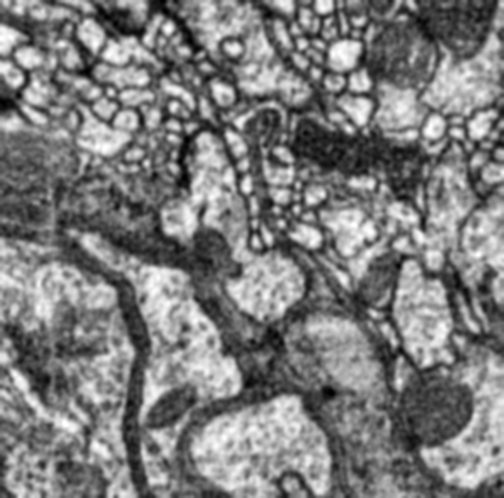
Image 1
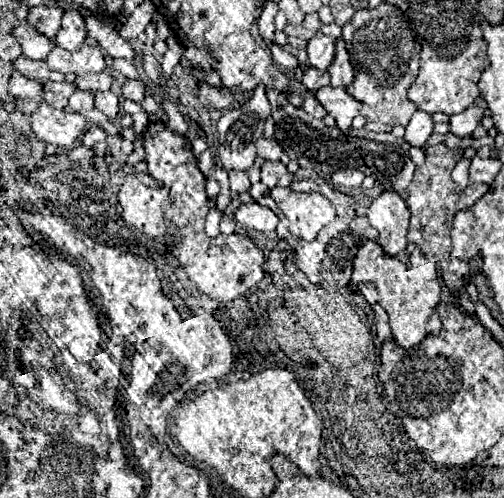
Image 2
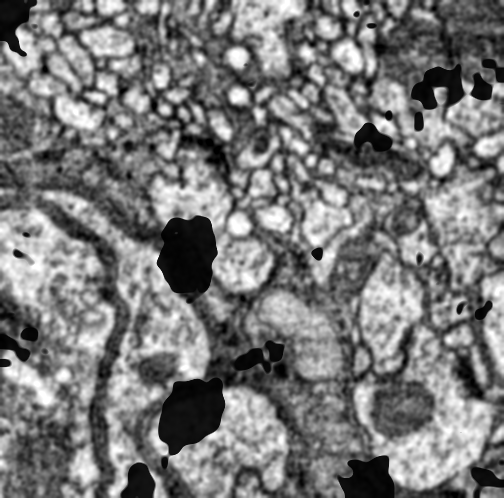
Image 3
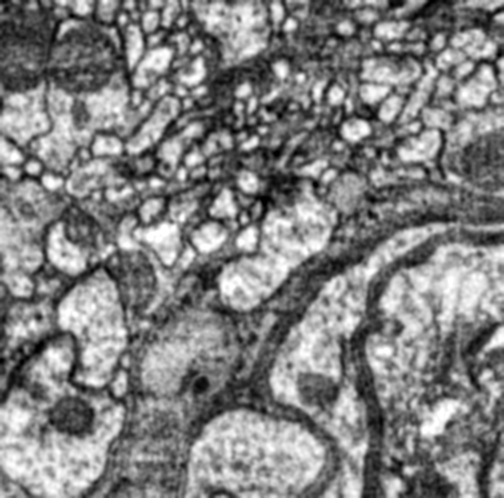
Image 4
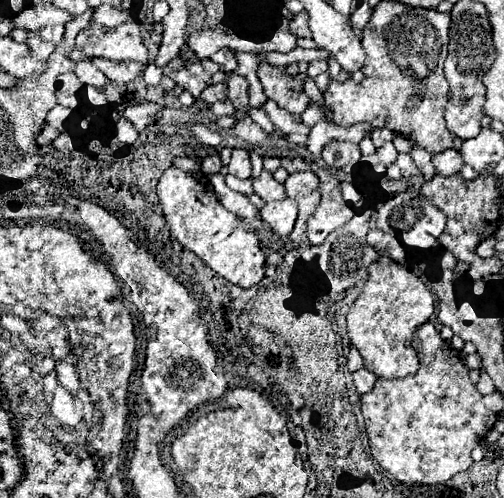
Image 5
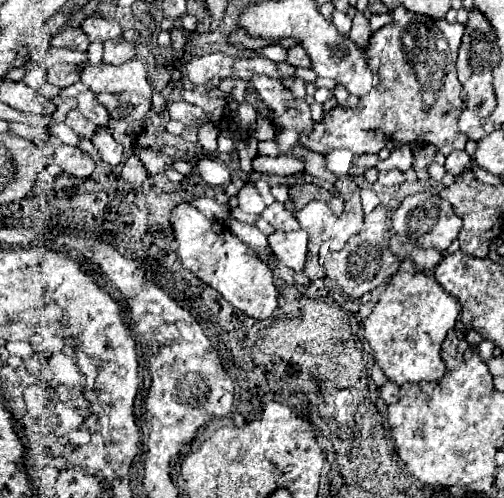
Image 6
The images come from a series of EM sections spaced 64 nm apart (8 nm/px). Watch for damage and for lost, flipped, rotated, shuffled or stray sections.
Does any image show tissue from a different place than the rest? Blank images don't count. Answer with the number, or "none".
none

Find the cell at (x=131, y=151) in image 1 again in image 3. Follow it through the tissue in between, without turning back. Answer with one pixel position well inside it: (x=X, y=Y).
(x=124, y=121)

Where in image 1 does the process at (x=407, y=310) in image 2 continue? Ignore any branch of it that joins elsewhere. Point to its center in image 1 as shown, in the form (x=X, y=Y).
(x=421, y=310)

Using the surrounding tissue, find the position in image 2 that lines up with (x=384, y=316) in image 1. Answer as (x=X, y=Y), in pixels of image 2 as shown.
(x=371, y=291)

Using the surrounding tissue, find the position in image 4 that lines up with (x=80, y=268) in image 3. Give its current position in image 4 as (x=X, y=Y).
(x=404, y=299)

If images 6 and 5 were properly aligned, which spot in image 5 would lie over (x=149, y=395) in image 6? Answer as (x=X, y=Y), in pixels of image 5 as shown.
(x=145, y=376)

